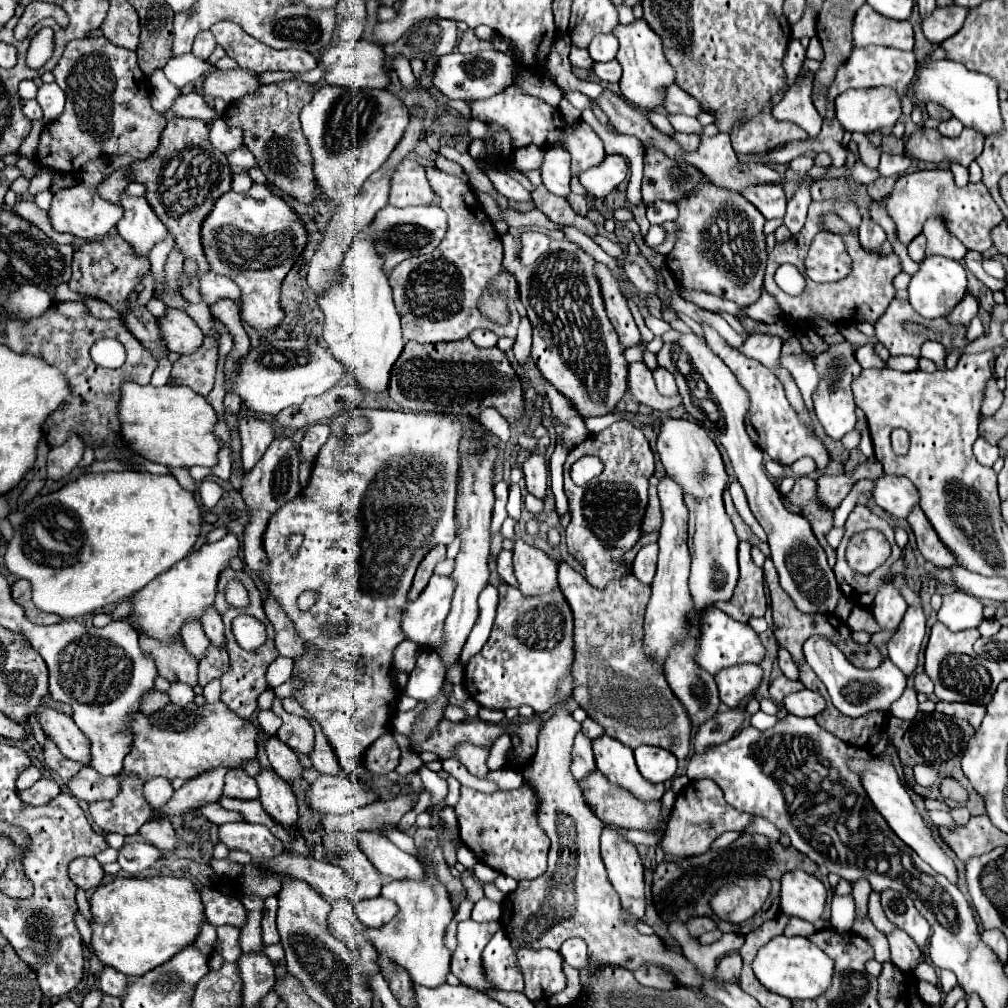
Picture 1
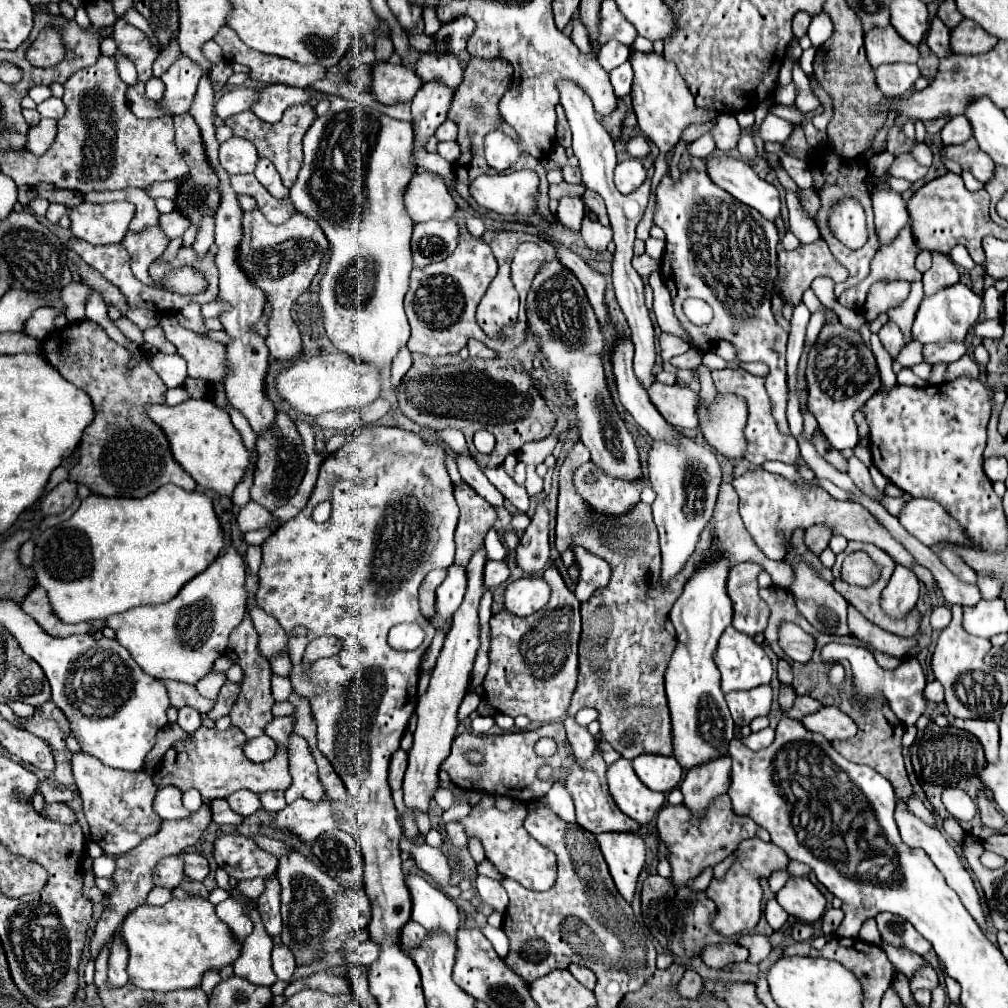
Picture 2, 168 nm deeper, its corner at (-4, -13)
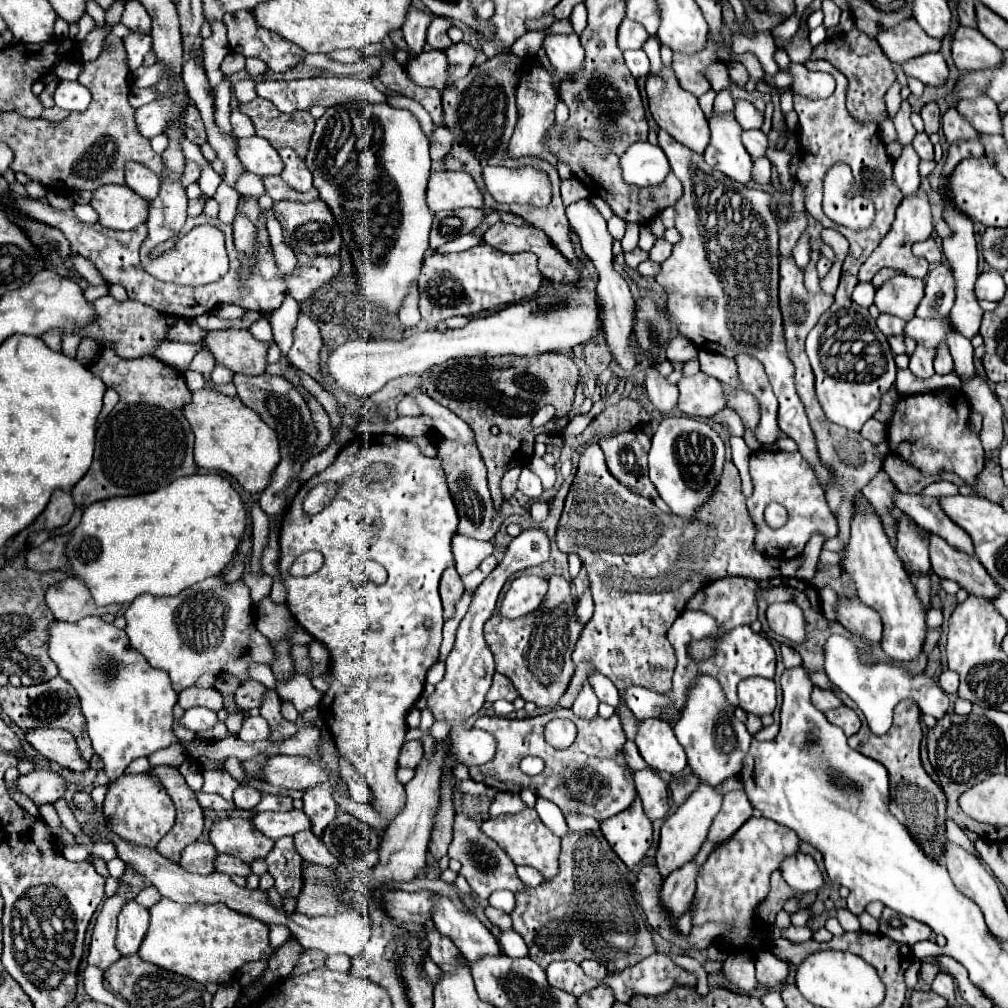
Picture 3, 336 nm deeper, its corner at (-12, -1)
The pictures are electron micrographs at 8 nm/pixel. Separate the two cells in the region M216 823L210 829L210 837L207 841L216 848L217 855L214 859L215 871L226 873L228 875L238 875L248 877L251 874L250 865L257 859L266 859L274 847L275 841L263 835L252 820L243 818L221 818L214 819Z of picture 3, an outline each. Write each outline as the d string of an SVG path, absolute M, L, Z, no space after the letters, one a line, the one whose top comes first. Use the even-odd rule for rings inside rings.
M243 818L214 819L207 841L212 843L217 853L226 853L251 865L257 859L266 859L275 841L263 835L252 820Z
M217 853L214 859L214 868L215 871L228 875L248 877L251 874L250 865L226 853Z

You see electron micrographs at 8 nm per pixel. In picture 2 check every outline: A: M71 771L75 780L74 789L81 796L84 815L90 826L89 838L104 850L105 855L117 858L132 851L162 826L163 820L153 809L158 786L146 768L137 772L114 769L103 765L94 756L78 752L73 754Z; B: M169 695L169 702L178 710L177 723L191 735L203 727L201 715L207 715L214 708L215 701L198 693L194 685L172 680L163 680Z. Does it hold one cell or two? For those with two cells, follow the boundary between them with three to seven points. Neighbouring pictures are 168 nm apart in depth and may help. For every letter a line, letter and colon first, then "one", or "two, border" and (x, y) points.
A: one
B: two, border (178, 710), (182, 706), (190, 706), (201, 714)

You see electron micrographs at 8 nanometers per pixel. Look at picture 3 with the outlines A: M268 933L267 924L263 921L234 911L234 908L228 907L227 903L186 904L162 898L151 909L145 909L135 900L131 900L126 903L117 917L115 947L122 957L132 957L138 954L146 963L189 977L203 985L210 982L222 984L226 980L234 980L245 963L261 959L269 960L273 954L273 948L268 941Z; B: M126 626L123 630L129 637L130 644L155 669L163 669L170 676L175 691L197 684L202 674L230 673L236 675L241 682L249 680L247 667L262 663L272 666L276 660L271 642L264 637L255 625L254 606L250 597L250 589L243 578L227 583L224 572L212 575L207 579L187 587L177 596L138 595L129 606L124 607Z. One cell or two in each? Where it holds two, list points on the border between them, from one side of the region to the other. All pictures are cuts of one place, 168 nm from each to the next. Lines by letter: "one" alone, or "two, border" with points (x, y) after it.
A: two, border (149, 909), (148, 926), (139, 944), (138, 953)
B: one

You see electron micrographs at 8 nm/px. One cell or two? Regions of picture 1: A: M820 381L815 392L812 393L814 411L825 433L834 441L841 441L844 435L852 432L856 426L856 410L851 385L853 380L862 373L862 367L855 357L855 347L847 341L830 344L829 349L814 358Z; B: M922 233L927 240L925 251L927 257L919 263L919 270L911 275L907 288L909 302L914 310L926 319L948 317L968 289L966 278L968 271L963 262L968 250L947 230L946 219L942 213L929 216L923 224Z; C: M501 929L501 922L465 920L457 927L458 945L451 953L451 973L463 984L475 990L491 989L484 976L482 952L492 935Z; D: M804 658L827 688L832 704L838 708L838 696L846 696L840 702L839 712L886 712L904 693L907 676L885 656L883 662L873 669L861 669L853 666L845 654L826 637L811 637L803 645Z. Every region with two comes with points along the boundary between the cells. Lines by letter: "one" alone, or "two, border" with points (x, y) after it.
A: one
B: two, border (927, 256), (938, 254), (962, 262)
C: one
D: one

